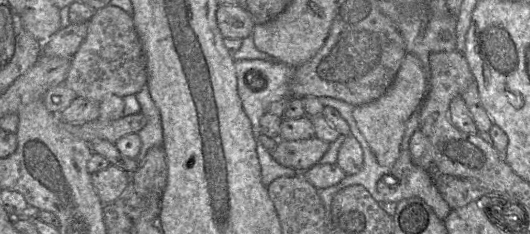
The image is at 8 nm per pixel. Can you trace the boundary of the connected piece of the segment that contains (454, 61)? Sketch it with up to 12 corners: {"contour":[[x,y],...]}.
{"contour":[[432,53],[419,129],[435,171],[481,176],[502,155],[457,129],[450,102],[475,82],[463,53]]}

